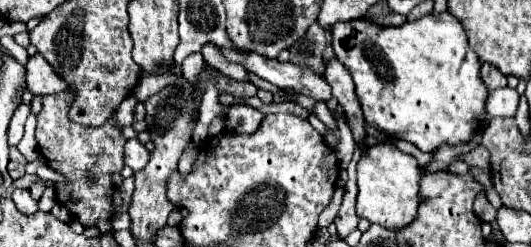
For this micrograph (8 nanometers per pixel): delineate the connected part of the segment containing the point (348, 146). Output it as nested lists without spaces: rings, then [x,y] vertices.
[[[332,112],[332,116],[336,118],[338,130],[340,130],[340,139],[335,149],[338,164],[341,170],[346,170],[353,158],[356,144],[344,116],[340,112]]]

